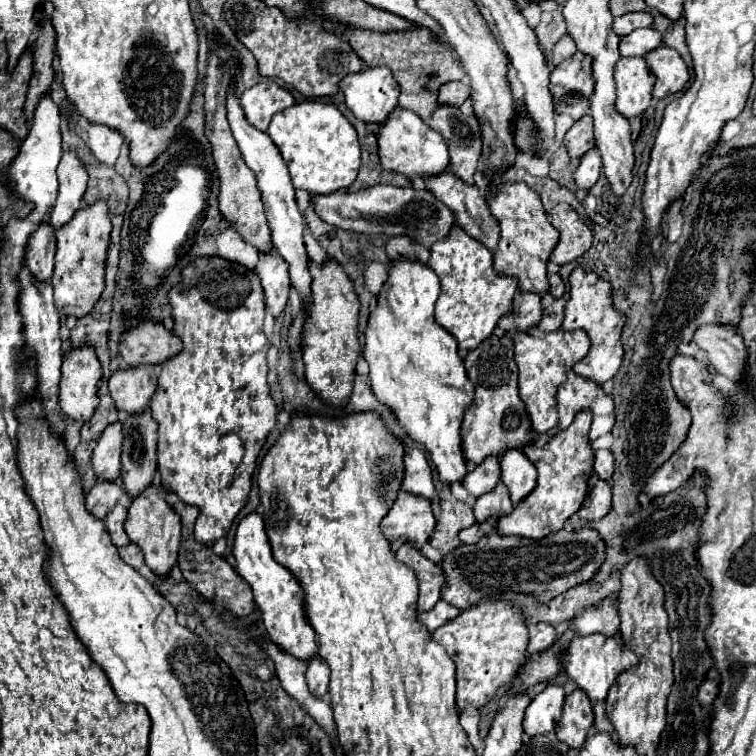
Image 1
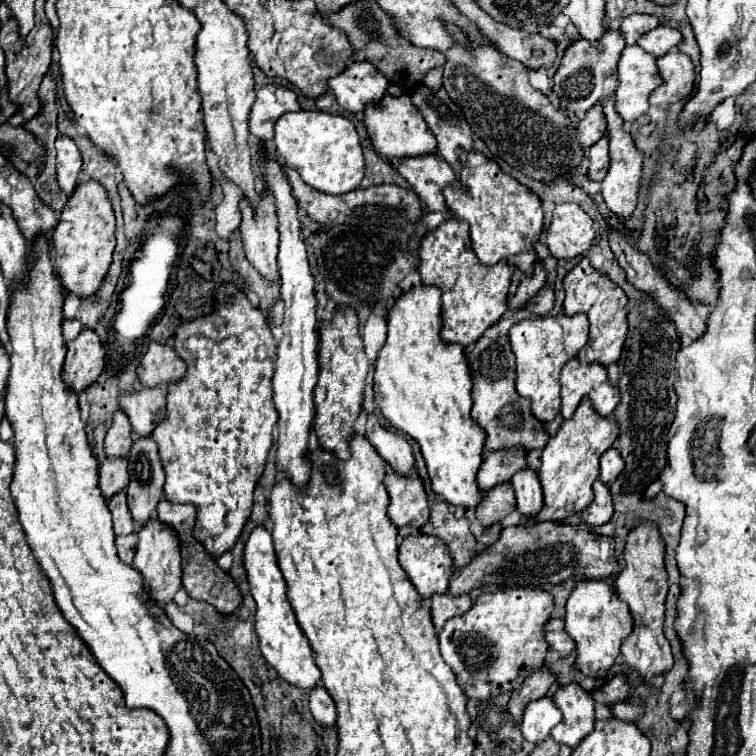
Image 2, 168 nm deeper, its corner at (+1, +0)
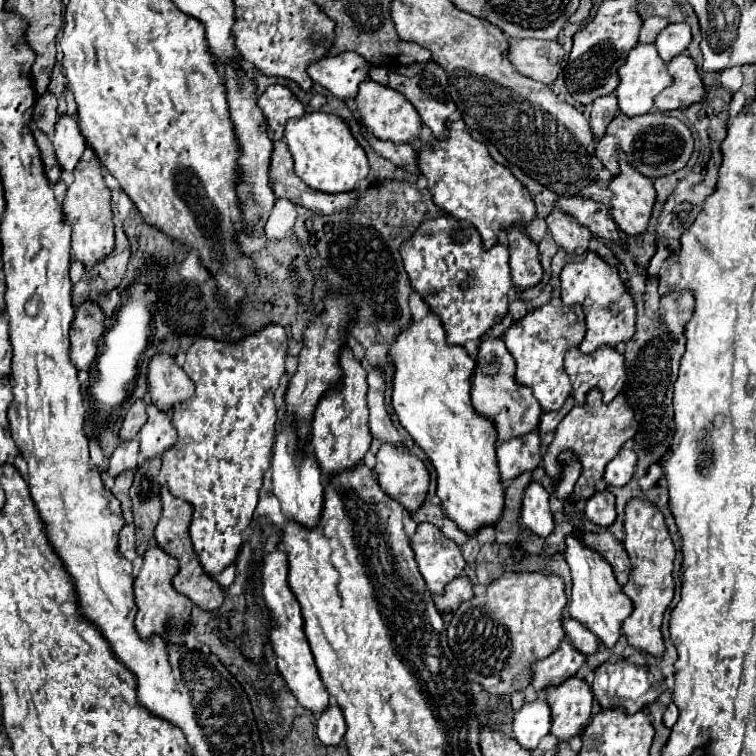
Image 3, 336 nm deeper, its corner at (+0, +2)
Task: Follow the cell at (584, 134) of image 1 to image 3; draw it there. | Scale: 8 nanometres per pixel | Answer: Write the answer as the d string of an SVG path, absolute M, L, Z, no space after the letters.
M611 93L611 95L605 95L605 97L599 97L593 101L593 111L591 111L591 129L593 133L601 139L605 135L605 129L607 125L611 123L611 119L617 115L619 107L617 107L617 97Z

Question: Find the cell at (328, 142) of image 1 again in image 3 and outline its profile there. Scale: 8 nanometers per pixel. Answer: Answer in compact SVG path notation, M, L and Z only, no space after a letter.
M307 113L301 119L291 119L285 127L285 141L289 145L289 151L293 155L295 161L295 173L299 175L299 179L303 179L305 185L309 185L311 189L317 191L325 191L325 193L349 193L357 187L357 183L361 179L367 177L369 173L369 161L367 155L363 151L363 147L355 141L355 137L351 135L349 127L345 121L341 121L337 115L327 115L327 113Z

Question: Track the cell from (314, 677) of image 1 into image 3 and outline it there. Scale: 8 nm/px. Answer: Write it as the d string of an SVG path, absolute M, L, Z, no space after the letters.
M331 705L327 711L323 711L319 715L319 719L317 719L317 737L321 739L321 743L325 747L341 745L345 731L347 731L345 719L343 719L343 713L337 705Z

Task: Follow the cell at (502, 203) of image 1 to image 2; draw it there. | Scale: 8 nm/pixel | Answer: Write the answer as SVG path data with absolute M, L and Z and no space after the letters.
M478 151L462 153L460 163L460 181L466 187L466 191L462 193L456 187L446 187L444 197L454 217L468 221L472 249L476 257L484 265L494 265L504 257L516 269L530 275L534 265L538 263L536 243L540 241L544 229L540 197L526 185L518 183L514 177L502 173L496 161L484 157Z

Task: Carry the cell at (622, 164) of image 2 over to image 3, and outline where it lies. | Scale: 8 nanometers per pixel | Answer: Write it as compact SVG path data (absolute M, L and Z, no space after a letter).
M621 151L619 163L621 173L609 185L609 189L613 191L611 217L617 227L629 237L643 235L655 205L655 187L651 179L643 177L625 161L625 155Z

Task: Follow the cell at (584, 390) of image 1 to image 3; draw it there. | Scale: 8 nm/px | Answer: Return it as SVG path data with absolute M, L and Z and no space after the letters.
M579 347L569 349L565 355L565 371L573 385L577 403L585 403L593 387L603 391L603 403L613 401L625 383L625 357L617 347L599 347L593 355L581 355Z

